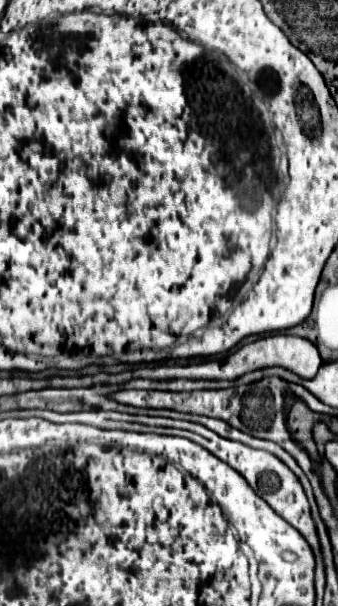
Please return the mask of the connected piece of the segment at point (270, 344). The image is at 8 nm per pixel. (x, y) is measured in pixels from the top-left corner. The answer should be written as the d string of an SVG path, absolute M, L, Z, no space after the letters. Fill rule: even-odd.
M270 335L270 337L262 337L254 343L248 343L244 347L240 347L238 351L230 353L224 361L206 361L206 363L198 363L198 365L186 365L186 367L142 367L138 369L138 373L134 373L136 377L142 379L238 379L244 373L256 371L256 369L264 369L264 367L284 367L304 379L312 379L318 369L322 365L320 353L314 347L314 343L310 343L308 339L302 337L292 337L292 335Z

